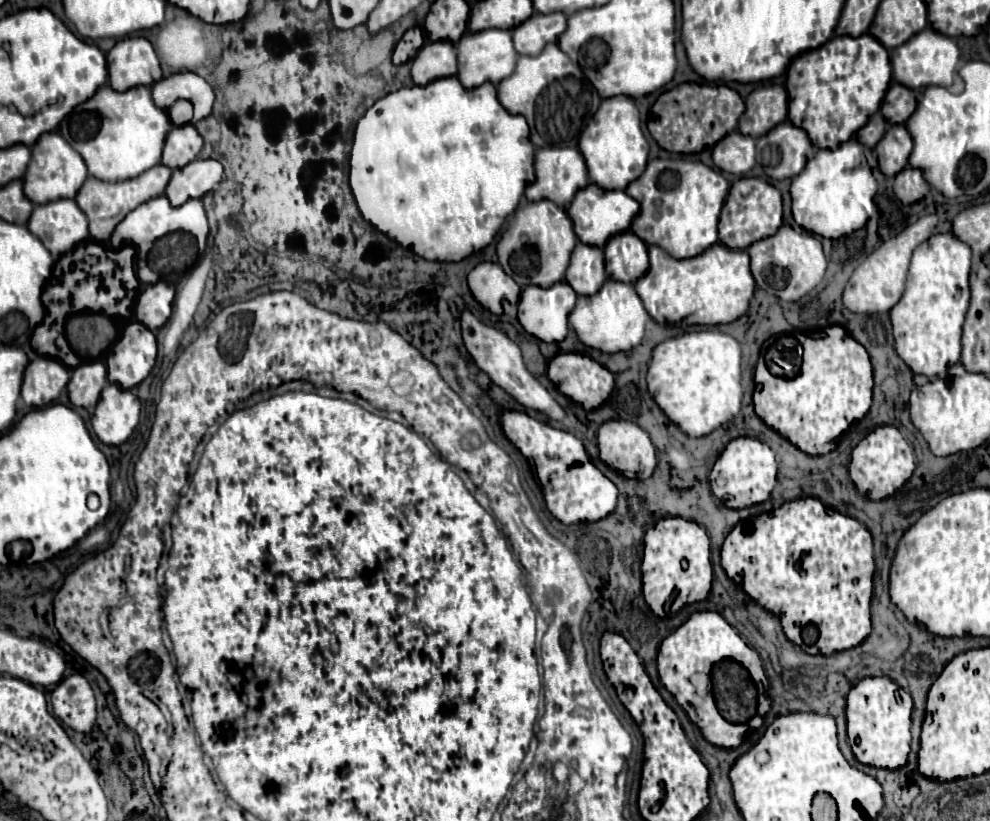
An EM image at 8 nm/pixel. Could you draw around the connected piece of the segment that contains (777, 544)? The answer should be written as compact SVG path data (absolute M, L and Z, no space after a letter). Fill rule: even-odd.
M798 498L798 500L792 500L792 502L784 502L780 508L772 510L770 514L766 512L766 514L760 514L756 518L738 522L722 544L722 568L726 570L728 578L734 580L734 584L738 584L758 606L762 606L768 612L772 612L774 616L778 616L788 640L794 642L796 646L800 646L808 654L824 654L826 656L826 654L832 654L832 652L848 650L848 648L854 648L854 646L862 644L870 634L870 598L872 598L872 588L874 588L872 586L872 576L874 576L874 570L876 570L874 556L872 556L872 536L866 530L866 526L862 526L858 520L854 520L850 516L844 516L836 510L826 508L818 498ZM808 624L818 628L818 638L810 646L804 644L804 640L802 640L802 628L808 626Z

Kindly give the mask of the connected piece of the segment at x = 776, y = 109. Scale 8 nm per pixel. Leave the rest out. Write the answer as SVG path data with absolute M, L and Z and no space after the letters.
M778 84L760 86L746 98L746 112L740 116L738 130L752 138L764 136L770 128L786 120L786 90Z

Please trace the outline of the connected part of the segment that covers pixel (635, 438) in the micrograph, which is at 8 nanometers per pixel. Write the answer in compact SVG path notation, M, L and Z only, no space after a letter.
M608 420L598 428L598 452L600 452L600 460L604 464L608 464L610 468L618 470L622 476L628 478L650 478L654 468L656 468L656 448L650 442L650 436L646 434L646 430L642 430L638 424L634 422L626 422L626 420Z

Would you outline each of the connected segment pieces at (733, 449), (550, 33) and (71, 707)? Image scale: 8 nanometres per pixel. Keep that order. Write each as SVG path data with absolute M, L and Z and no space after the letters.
M736 438L732 440L720 458L714 462L710 472L710 484L716 498L720 498L728 508L748 508L768 500L776 484L776 460L774 452L756 438Z
M562 12L552 14L534 14L526 24L520 24L512 30L514 48L518 54L538 56L548 42L556 42L558 36L566 30L566 16Z
M74 674L60 682L54 690L52 710L66 726L78 732L90 732L96 720L96 700L90 684L84 676Z

